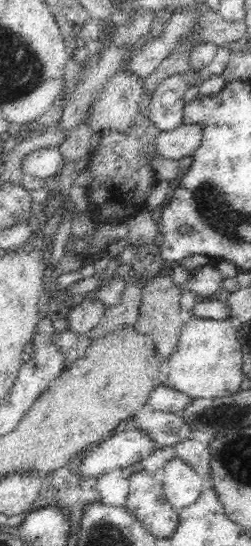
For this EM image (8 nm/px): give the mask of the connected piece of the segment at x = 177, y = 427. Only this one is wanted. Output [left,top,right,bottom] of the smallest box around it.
[130,411,193,447]

